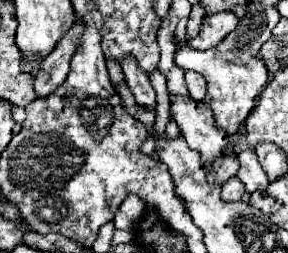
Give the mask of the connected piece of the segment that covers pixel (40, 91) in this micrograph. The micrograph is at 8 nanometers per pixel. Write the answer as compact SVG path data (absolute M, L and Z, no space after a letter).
M78 19L74 23L74 27L58 41L58 45L50 53L50 57L46 57L46 61L42 61L42 73L38 77L34 77L34 91L36 91L38 99L54 93L54 89L58 89L66 81L66 73L70 69L70 59L80 45L78 41L82 39L84 29L86 29L86 25L82 25L82 21Z

